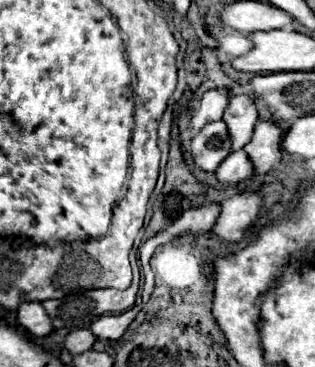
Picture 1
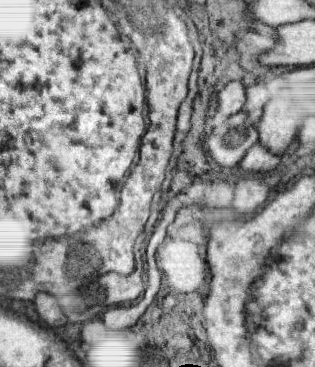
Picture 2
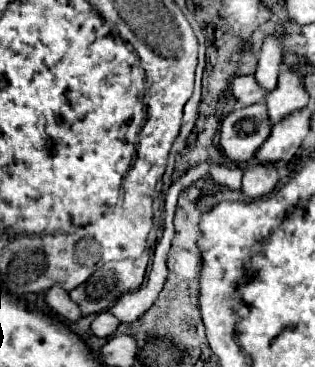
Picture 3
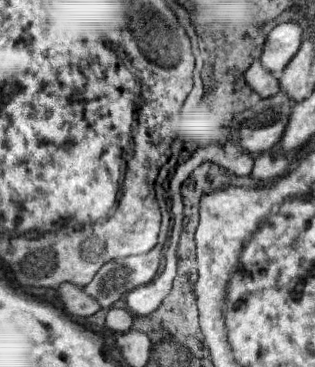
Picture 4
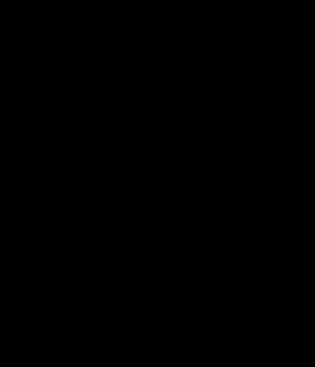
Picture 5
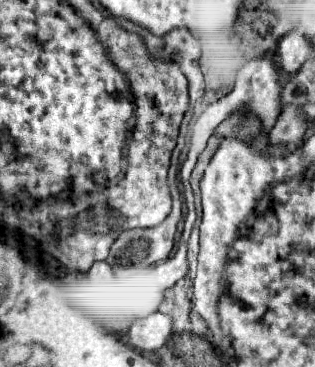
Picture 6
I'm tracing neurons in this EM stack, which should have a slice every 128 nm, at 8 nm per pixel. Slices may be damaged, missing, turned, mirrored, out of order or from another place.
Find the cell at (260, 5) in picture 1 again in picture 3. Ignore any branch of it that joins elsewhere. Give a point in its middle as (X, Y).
(306, 8)

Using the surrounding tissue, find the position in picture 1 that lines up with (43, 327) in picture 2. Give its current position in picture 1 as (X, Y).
(39, 327)

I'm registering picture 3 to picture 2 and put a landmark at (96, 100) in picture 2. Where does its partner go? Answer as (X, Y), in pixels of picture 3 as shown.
(96, 100)

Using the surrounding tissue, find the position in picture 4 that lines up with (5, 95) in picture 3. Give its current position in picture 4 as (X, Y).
(4, 93)

